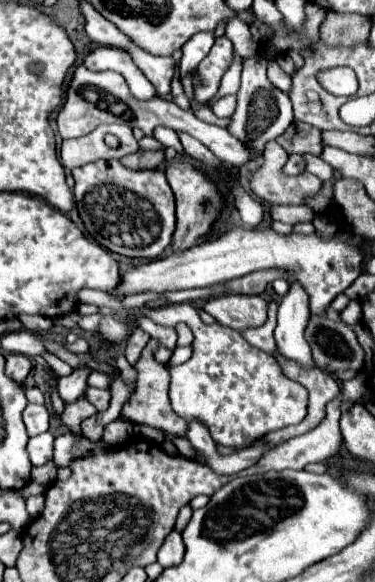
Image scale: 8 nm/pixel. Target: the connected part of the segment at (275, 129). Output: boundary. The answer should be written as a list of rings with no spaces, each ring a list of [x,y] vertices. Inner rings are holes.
[[[253,55],[243,59],[241,87],[237,91],[237,111],[227,127],[239,141],[245,141],[255,153],[263,153],[267,141],[279,137],[293,121],[293,109],[289,97],[267,79],[267,59]]]

